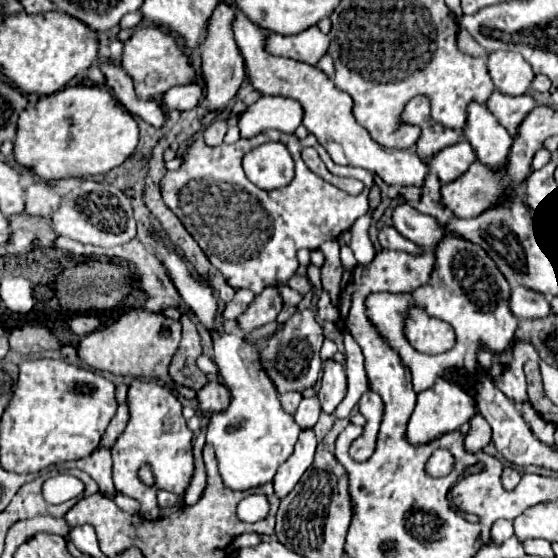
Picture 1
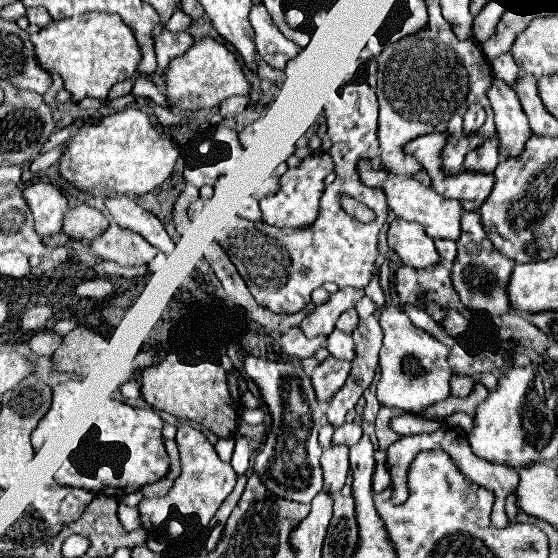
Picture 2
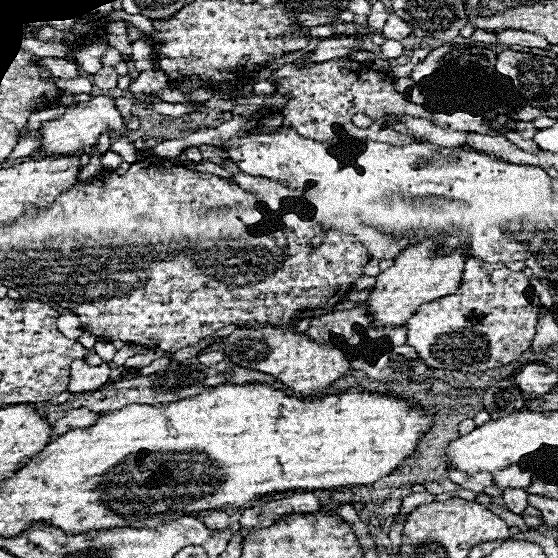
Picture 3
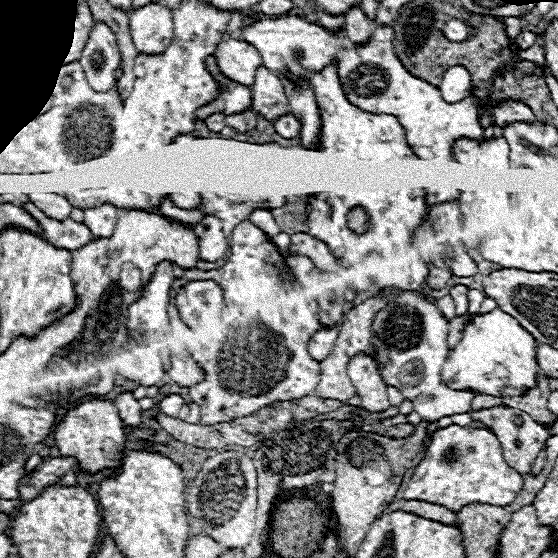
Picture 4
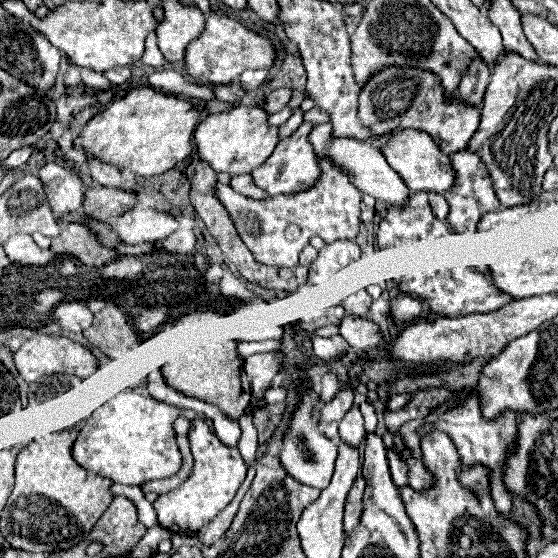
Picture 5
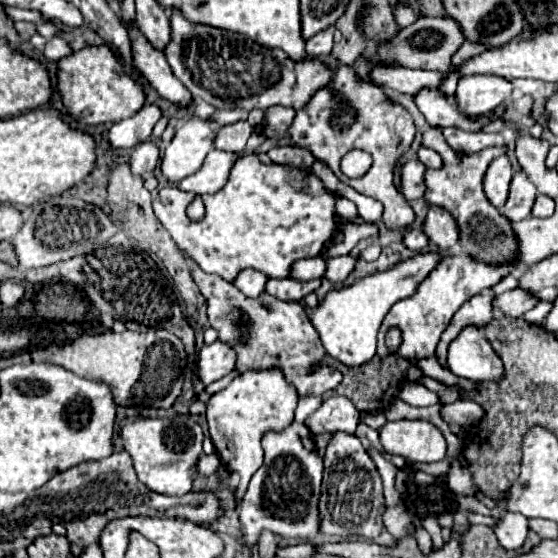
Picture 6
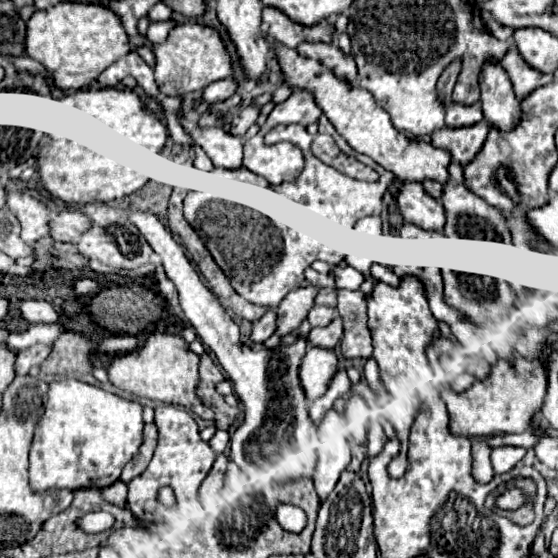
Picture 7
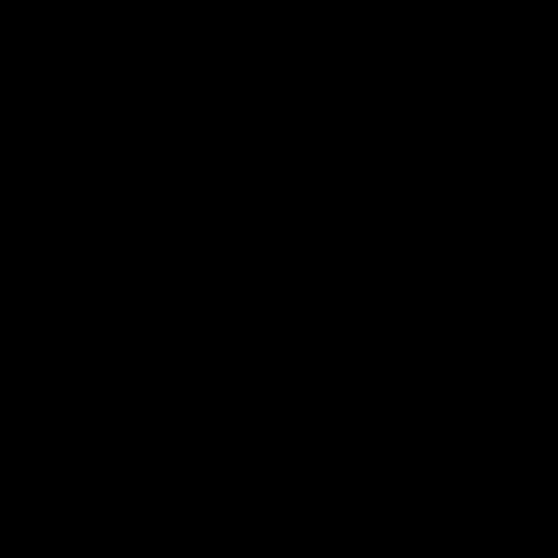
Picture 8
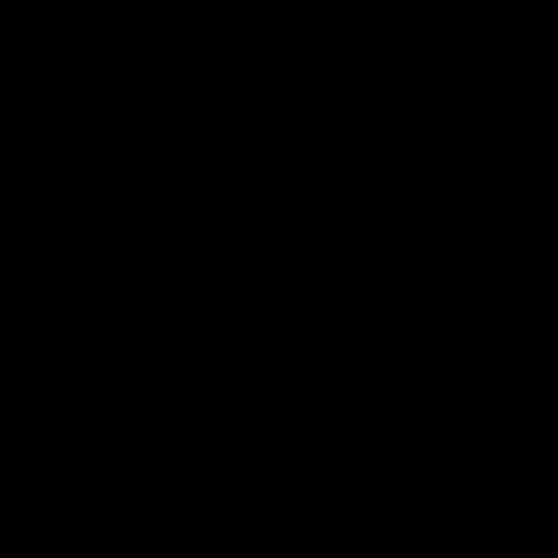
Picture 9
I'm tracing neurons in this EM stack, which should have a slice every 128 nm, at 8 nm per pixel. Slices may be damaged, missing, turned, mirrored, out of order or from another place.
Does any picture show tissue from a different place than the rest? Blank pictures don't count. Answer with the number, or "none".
3

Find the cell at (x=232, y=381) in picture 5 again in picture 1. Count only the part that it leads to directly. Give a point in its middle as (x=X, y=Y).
(x=140, y=344)

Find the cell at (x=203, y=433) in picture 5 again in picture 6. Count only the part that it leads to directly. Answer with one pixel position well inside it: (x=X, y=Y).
(x=163, y=451)

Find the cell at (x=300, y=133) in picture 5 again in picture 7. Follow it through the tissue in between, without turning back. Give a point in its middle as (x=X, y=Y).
(x=279, y=163)

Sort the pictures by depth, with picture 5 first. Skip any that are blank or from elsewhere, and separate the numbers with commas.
5, 2, 7, 1, 4, 6

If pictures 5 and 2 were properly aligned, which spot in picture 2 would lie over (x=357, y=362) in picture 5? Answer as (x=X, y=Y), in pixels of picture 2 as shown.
(x=352, y=383)

